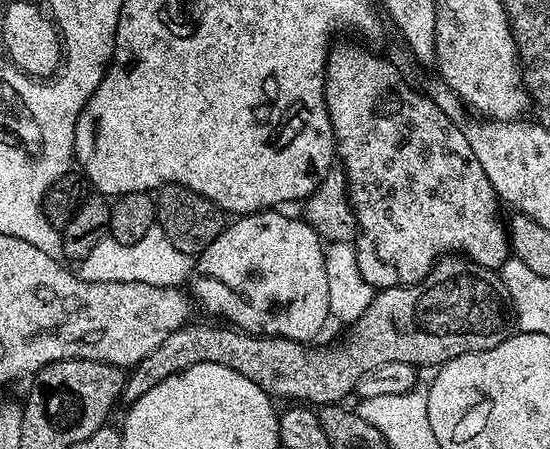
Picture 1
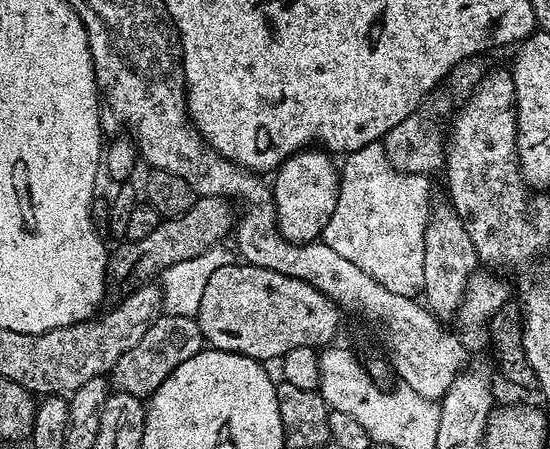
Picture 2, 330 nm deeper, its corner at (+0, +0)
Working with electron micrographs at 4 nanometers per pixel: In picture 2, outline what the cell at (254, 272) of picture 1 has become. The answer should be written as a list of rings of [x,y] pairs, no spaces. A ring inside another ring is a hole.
[[[301,150],[275,169],[274,177],[276,176],[276,180],[274,179],[272,184],[272,197],[276,203],[276,224],[280,228],[280,233],[288,240],[311,244],[323,237],[326,222],[330,222],[330,214],[334,214],[336,203],[340,200],[342,191],[341,169],[331,159],[335,160],[324,150]]]

